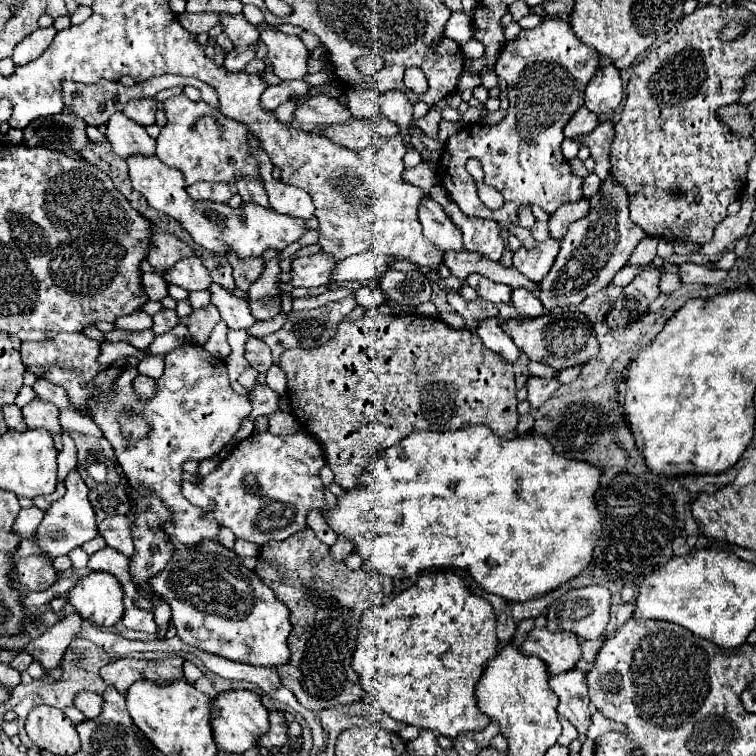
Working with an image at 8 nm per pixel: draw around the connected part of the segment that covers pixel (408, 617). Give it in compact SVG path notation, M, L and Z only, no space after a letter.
M440 570L422 572L414 586L362 616L352 666L376 708L394 720L456 738L462 732L480 732L490 724L490 718L478 708L474 688L484 664L496 652L492 606L474 596L462 576Z

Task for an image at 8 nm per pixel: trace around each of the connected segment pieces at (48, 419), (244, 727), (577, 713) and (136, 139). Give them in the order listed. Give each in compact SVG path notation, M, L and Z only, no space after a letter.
M32 400L22 408L24 420L28 428L46 428L56 444L56 450L62 450L62 426L58 424L58 408L52 402L44 400Z
M250 690L222 692L214 700L212 728L214 728L214 740L216 740L218 750L244 754L248 748L258 746L258 738L268 732L268 728L270 728L268 710L262 706L260 694L256 694L256 692L250 692Z
M570 670L550 678L550 688L558 694L558 714L568 718L580 734L588 732L590 726L590 700L586 688L586 676L582 670Z
M122 112L112 116L112 120L108 120L106 136L112 144L112 150L122 158L130 158L136 154L156 156L154 138L150 138L140 124L128 120Z

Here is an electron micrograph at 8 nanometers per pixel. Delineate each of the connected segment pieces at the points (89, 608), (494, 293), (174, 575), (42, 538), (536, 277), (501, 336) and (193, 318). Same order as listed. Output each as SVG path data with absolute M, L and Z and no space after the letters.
M90 572L68 592L68 602L88 622L112 628L124 614L124 590L110 572Z
M470 274L470 276L466 278L466 282L468 282L472 288L476 288L478 294L480 294L484 300L488 300L488 302L494 302L494 304L498 304L498 302L510 304L510 292L512 292L512 288L508 288L506 284L492 282L492 280L488 280L488 278L480 276L480 274Z
M202 540L194 548L192 546L176 546L174 552L172 552L172 556L170 556L170 560L168 560L168 564L166 564L166 568L162 572L158 572L156 576L152 576L152 580L148 580L144 586L150 592L156 592L158 596L162 596L170 604L170 608L172 608L172 624L176 626L176 636L182 642L186 642L186 644L190 644L190 646L194 646L198 650L224 656L228 660L238 660L238 662L246 662L246 664L254 664L254 666L280 666L280 664L288 662L290 652L288 652L286 640L288 640L288 634L290 634L290 610L280 600L276 600L274 592L258 578L258 574L254 570L250 570L250 568L246 568L242 564L242 558L232 548L226 548L220 542L216 542L216 540Z
M72 470L66 476L66 496L60 498L58 502L52 504L52 508L46 512L42 524L36 530L34 540L28 538L24 542L20 542L20 546L12 552L12 560L18 560L22 556L30 556L30 554L50 554L52 558L68 554L70 550L82 546L84 542L92 540L98 536L98 524L96 524L96 514L88 502L88 486L84 484L84 480L80 478L80 474L76 470Z
M546 240L544 246L540 246L540 252L528 252L526 248L520 248L512 258L512 266L528 280L538 284L552 268L558 248L560 248L558 240Z
M498 318L478 320L476 322L476 334L480 336L482 344L488 350L498 352L508 362L516 362L516 358L520 356L520 350L516 348L516 344L512 342L512 338L508 334L504 334L504 330L500 328L500 320Z
M208 304L206 308L196 310L186 318L179 318L179 322L188 326L190 336L196 344L204 346L204 342L207 342L210 338L210 332L212 332L214 324L220 322L220 312L214 304Z

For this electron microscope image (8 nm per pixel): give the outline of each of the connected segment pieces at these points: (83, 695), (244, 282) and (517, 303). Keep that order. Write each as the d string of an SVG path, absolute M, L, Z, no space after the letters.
M78 692L74 698L74 706L86 716L86 718L96 718L102 708L102 696L94 692Z
M256 258L256 260L234 260L230 262L234 268L234 280L236 286L244 292L248 292L250 284L258 280L258 276L264 272L264 260Z
M516 288L512 292L512 304L520 316L528 316L528 318L536 318L544 312L540 300L526 288Z

